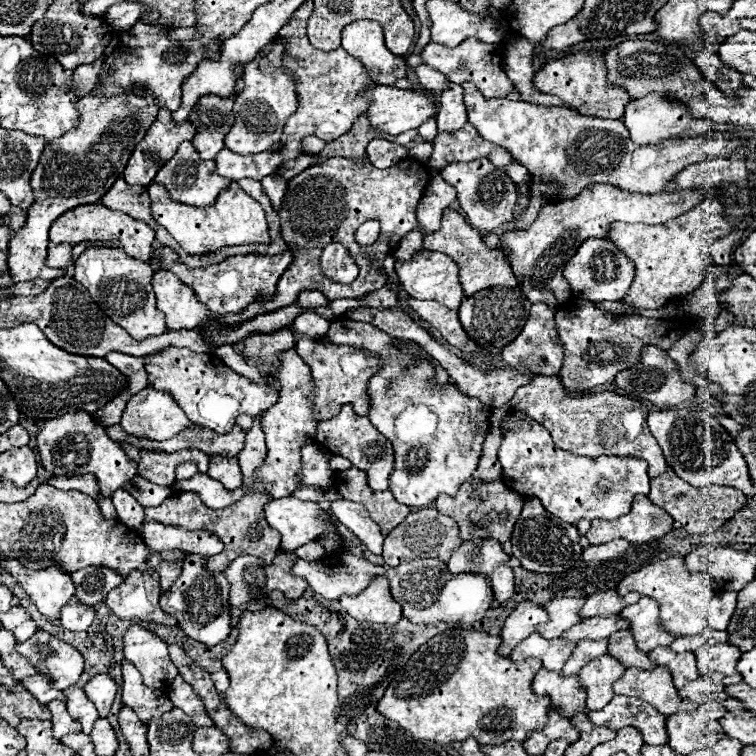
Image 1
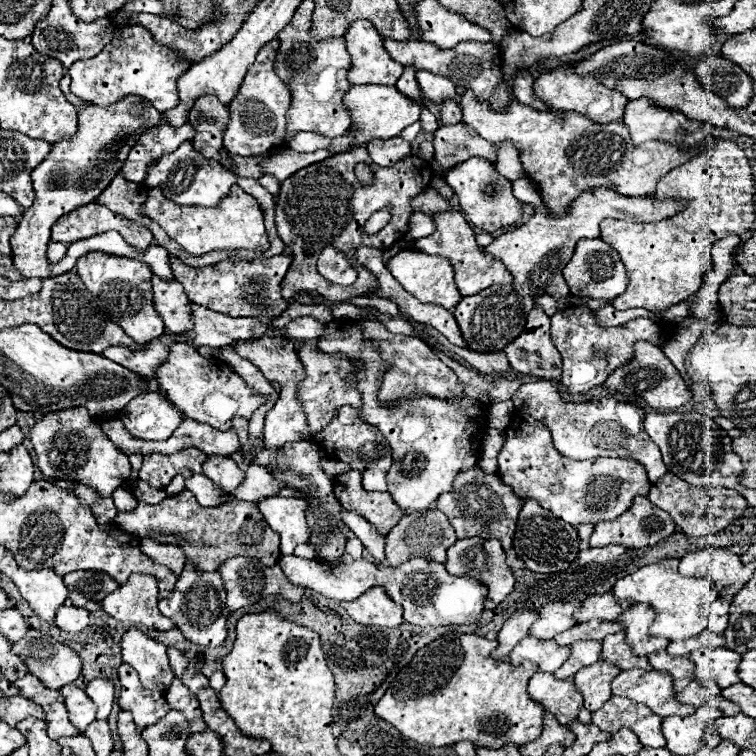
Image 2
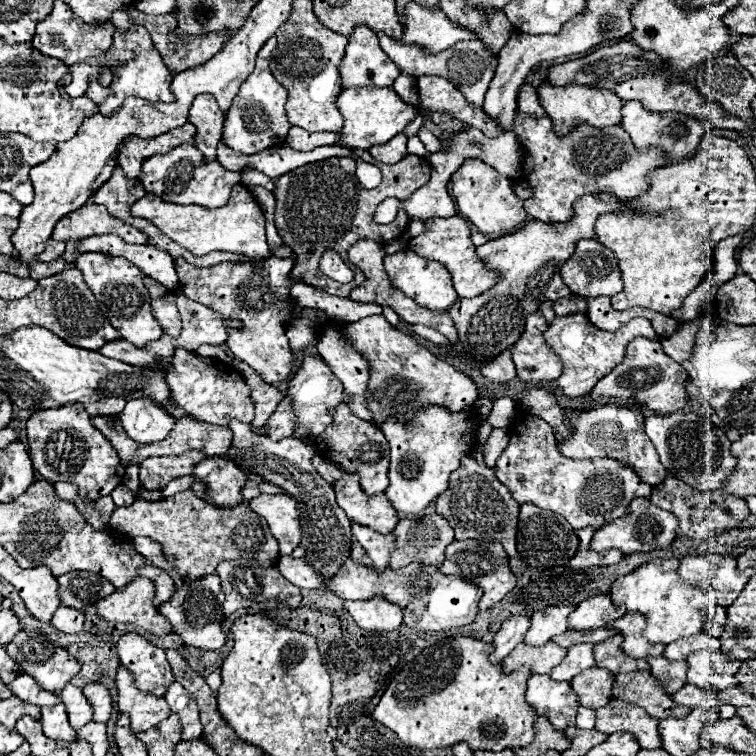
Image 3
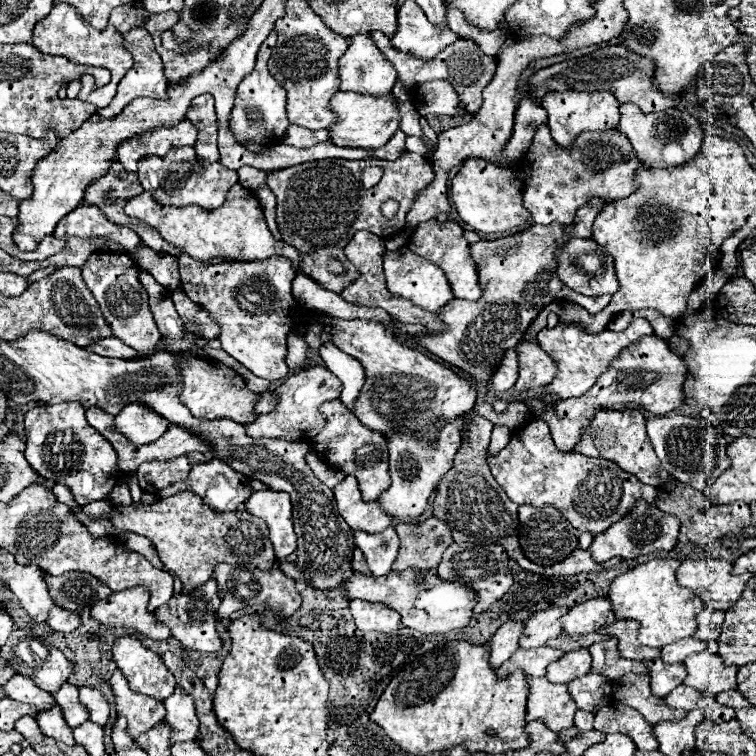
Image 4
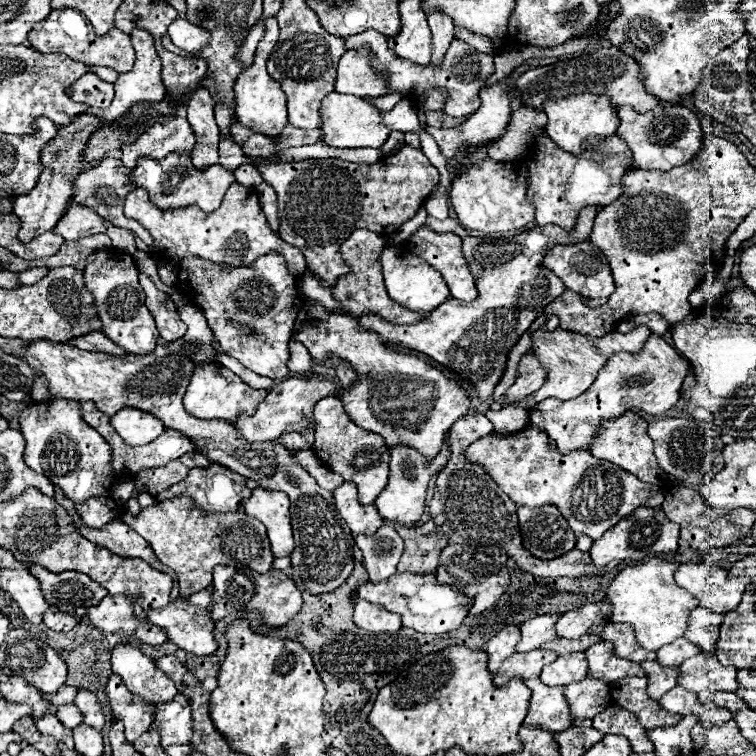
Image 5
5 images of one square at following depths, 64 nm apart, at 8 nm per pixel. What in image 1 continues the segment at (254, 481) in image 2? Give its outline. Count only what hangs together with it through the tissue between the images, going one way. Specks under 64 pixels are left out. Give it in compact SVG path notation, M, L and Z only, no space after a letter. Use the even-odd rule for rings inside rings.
M296 350L282 352L280 362L282 366L274 372L274 378L278 378L284 388L284 400L278 400L260 418L260 426L266 434L268 458L256 470L260 476L260 488L264 488L272 498L292 496L298 488L302 488L302 476L298 476L302 468L300 466L300 448L302 444L314 444L314 436L316 436L316 422L312 416L314 414L314 404L312 404L314 382L312 382L310 368L296 354ZM196 474L190 480L176 482L174 490L178 490L178 492L198 492L202 502L212 510L226 508L226 506L234 504L236 500L240 500L244 496L244 488L236 488L234 492L230 492L230 490L222 488L222 484L218 484L216 480L210 480L210 476L206 476L206 474Z

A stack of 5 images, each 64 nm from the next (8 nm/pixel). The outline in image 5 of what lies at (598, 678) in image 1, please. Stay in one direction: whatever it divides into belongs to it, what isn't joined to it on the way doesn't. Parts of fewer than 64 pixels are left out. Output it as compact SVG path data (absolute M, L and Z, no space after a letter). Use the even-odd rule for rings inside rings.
M586 676L564 688L564 696L570 702L572 718L594 718L598 712L610 706L610 686L598 678Z

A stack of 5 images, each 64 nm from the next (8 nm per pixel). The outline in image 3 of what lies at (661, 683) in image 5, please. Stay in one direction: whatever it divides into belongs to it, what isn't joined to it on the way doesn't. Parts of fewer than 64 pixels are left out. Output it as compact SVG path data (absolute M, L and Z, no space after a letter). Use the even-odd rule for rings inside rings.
M656 656L650 658L648 664L652 666L652 674L664 682L664 690L668 694L674 694L686 686L686 660L666 660L664 656Z

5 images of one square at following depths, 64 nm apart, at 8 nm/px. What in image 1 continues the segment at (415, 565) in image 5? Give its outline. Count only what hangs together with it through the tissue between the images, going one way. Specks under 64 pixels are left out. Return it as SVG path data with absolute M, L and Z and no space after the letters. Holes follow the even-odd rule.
M434 506L422 508L418 512L410 512L406 520L386 536L384 552L382 552L384 564L396 568L402 562L410 562L418 558L438 558L446 562L450 560L450 552L454 552L454 548L462 544L462 538L458 534L460 534L458 524L450 516L440 514Z

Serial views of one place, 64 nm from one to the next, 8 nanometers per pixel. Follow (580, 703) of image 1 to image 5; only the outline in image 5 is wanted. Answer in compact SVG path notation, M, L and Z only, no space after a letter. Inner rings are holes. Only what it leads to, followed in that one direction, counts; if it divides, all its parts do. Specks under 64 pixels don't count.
M526 680L526 686L532 690L532 698L524 726L544 726L550 732L562 732L572 726L564 688L550 688L540 680Z

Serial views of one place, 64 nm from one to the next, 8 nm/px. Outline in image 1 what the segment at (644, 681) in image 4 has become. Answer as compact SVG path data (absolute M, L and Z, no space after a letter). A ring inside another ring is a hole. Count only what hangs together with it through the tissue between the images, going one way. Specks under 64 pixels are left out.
M628 668L624 676L614 684L614 692L622 696L634 696L652 704L660 714L672 716L678 712L694 712L698 704L680 698L678 690L672 684L668 668Z

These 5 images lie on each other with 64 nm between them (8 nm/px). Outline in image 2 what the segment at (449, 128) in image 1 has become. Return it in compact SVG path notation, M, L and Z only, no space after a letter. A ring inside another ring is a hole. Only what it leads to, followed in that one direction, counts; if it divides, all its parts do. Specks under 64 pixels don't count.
M444 100L442 102L440 120L442 120L442 126L452 126L452 124L460 124L462 122L462 112L460 112L458 100Z

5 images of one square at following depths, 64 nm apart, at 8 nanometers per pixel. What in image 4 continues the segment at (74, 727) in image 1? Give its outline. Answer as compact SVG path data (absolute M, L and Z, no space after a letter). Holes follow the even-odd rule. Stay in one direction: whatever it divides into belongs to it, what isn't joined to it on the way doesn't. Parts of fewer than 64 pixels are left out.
M58 706L46 710L46 712L40 712L40 716L36 716L38 720L38 726L42 730L44 736L50 736L54 740L60 740L68 746L74 744L74 736L72 736L72 730L66 728L66 720L62 716L62 710Z

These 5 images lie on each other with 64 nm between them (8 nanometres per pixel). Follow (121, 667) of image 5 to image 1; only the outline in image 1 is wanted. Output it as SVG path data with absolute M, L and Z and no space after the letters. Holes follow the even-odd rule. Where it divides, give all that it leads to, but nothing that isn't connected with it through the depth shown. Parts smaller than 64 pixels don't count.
M138 624L124 634L124 658L140 670L150 688L164 688L178 676L178 668L168 656L168 644Z

